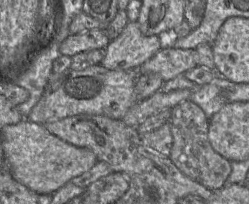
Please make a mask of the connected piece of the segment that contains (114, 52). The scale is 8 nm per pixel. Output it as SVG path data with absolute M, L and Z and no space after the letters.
M129 21L122 33L104 48L101 61L107 69L135 71L166 44L166 33L144 35L137 21Z

